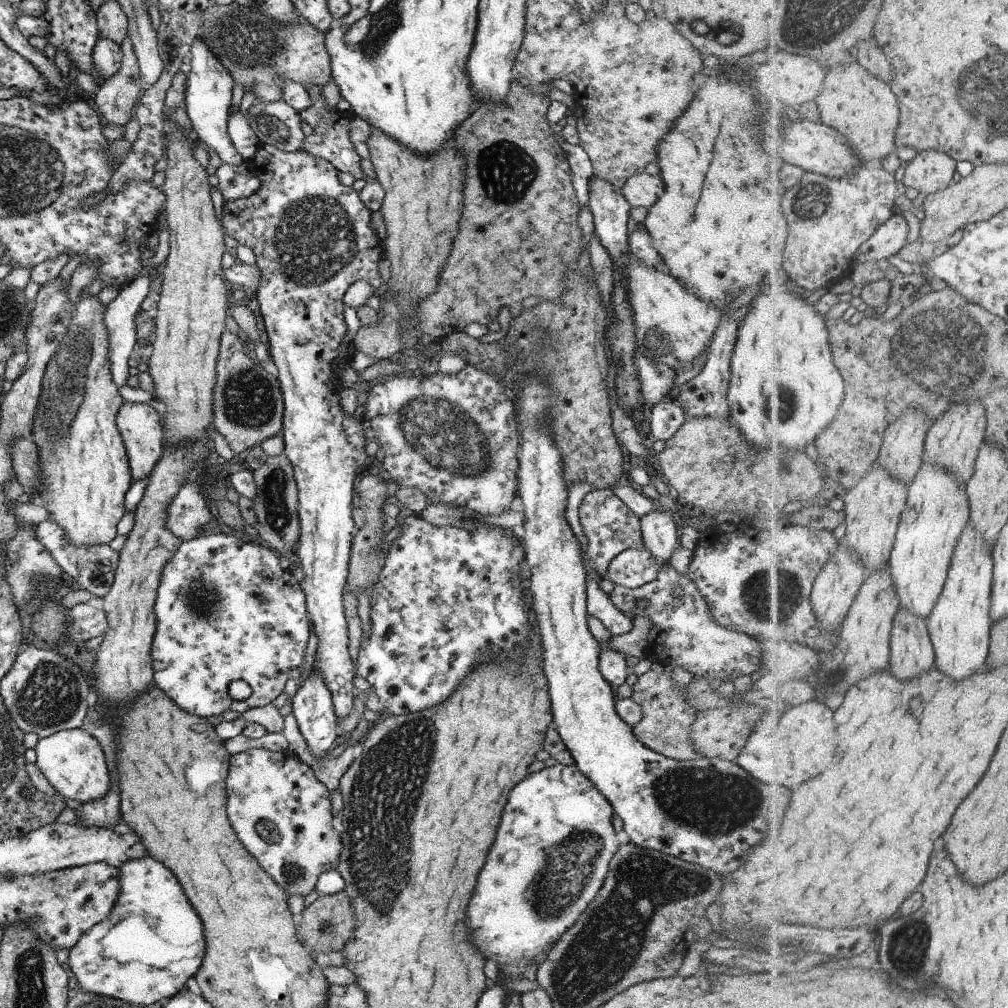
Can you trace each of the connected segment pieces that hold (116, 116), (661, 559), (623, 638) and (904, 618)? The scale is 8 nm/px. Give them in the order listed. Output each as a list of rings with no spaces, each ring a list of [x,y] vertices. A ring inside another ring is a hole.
[[[127,36],[118,47],[122,54],[119,70],[99,85],[93,100],[104,125],[123,128],[133,119],[131,108],[135,106],[146,86],[141,80],[138,64]]]
[[[655,504],[653,510],[639,520],[642,548],[652,554],[660,570],[661,566],[668,564],[669,556],[679,546],[675,535],[678,519]]]
[[[635,615],[632,618],[631,630],[610,637],[610,642],[605,648],[619,651],[625,656],[629,655],[638,659],[644,658],[645,648],[647,647],[647,635],[651,627],[652,624],[646,616]]]
[[[900,607],[892,628],[890,666],[893,674],[904,681],[910,681],[911,678],[920,678],[931,671],[935,664],[936,649],[930,636],[928,621],[925,617]]]

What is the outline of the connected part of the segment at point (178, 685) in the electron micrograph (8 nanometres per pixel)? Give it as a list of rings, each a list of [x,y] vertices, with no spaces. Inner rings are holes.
[[[222,529],[195,537],[194,539],[181,542],[169,559],[169,562],[163,567],[159,586],[156,590],[154,600],[155,632],[150,646],[151,668],[153,684],[163,690],[167,696],[183,711],[198,717],[207,718],[207,716],[217,716],[224,710],[235,710],[241,714],[253,707],[262,707],[275,700],[283,692],[283,685],[289,678],[289,670],[303,664],[305,645],[309,636],[309,622],[304,594],[299,583],[295,581],[293,575],[289,575],[288,570],[282,570],[279,567],[277,554],[265,545],[259,545],[247,537],[241,537]],[[233,680],[243,680],[251,688],[249,696],[242,700],[233,700],[227,695],[227,685]]]

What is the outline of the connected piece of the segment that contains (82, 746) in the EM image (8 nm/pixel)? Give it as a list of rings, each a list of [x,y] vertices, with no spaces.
[[[82,728],[59,731],[44,739],[38,739],[33,749],[34,765],[62,797],[82,805],[100,799],[110,788],[110,774],[103,760],[100,744]]]

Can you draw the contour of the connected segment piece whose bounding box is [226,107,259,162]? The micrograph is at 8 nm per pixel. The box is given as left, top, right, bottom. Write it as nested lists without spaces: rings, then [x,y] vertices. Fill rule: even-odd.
[[[237,107],[228,111],[227,122],[227,136],[235,152],[239,154],[243,162],[250,162],[259,146],[258,138],[249,128],[247,119]]]

